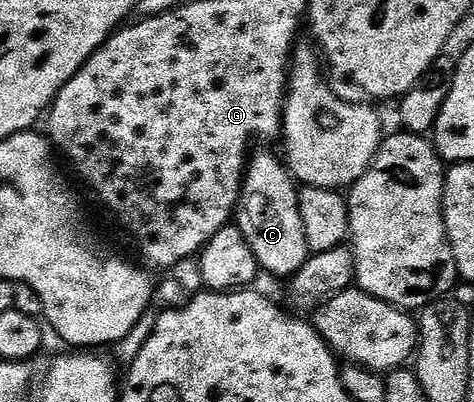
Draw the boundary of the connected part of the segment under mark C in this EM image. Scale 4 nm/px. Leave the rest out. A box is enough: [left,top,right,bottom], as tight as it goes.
[234,153,312,278]

